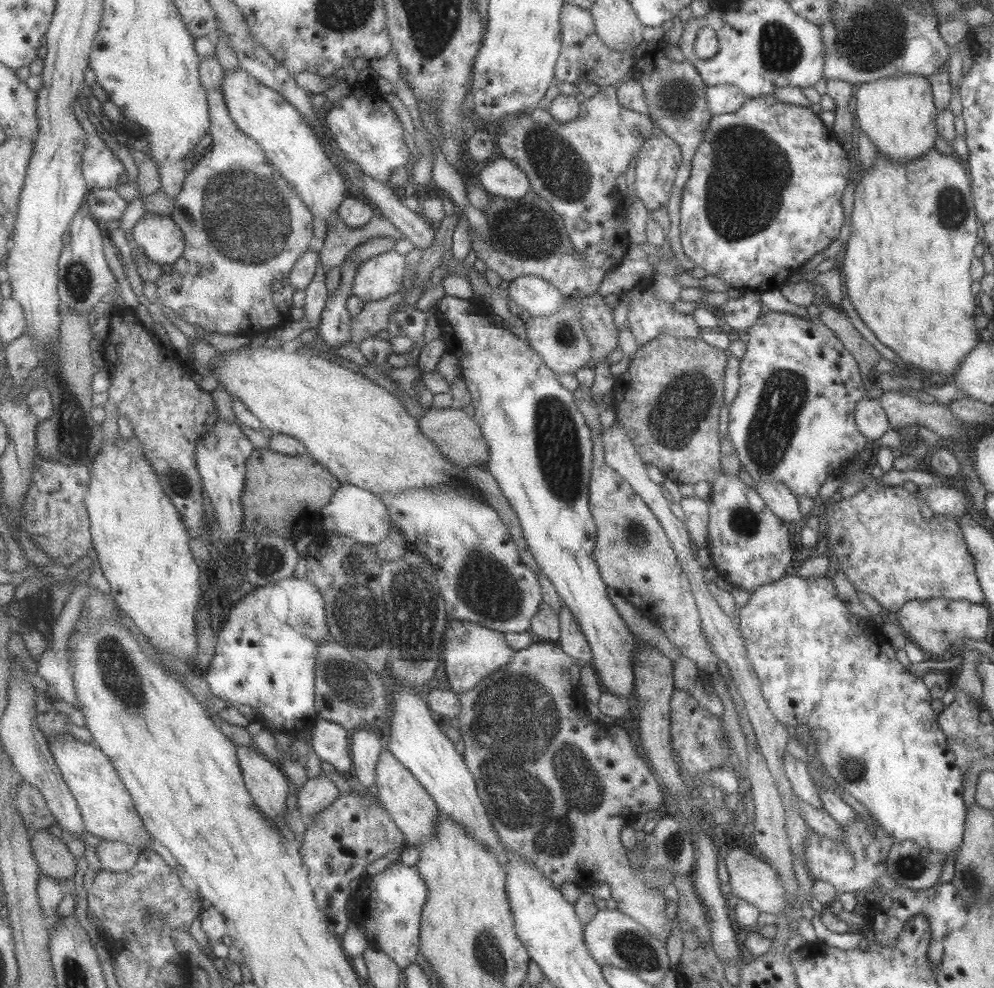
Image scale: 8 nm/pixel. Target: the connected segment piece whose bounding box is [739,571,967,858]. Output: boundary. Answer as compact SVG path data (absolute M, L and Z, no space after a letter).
M834 571L826 572L826 576L802 577L783 576L776 582L765 584L750 592L748 602L740 607L740 632L745 641L747 658L755 670L755 674L761 685L763 698L768 701L768 706L772 715L786 727L807 723L810 728L811 750L820 757L824 769L835 778L843 789L847 790L854 798L868 808L871 816L874 816L882 828L894 838L894 843L904 842L904 840L914 840L923 852L925 848L936 850L944 854L944 858L954 856L954 852L960 850L962 838L965 830L965 820L967 815L966 804L964 803L964 785L962 771L956 765L957 756L950 749L946 735L942 733L938 723L938 716L932 710L932 696L928 686L920 676L920 670L904 667L896 658L896 650L886 642L884 632L876 622L869 617L860 617L852 614L846 607L834 585Z

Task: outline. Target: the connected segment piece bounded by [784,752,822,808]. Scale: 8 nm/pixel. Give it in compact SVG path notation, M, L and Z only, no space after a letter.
M788 752L784 754L784 769L797 798L810 804L812 808L822 808L819 790L813 782L808 767L808 762L803 762Z

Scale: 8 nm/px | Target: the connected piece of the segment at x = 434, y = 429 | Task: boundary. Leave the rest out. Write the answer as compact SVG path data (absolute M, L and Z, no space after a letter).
M458 406L439 409L431 407L426 416L420 419L422 430L428 437L434 439L443 448L443 452L449 458L456 461L463 467L467 466L482 466L482 464L489 463L493 456L490 448L490 443L484 435L484 429L478 422L476 416L472 417L464 408L458 409Z

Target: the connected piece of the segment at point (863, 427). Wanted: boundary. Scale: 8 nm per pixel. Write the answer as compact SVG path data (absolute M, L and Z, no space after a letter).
M864 398L856 404L854 413L858 430L869 440L878 440L891 429L886 411L878 399Z

